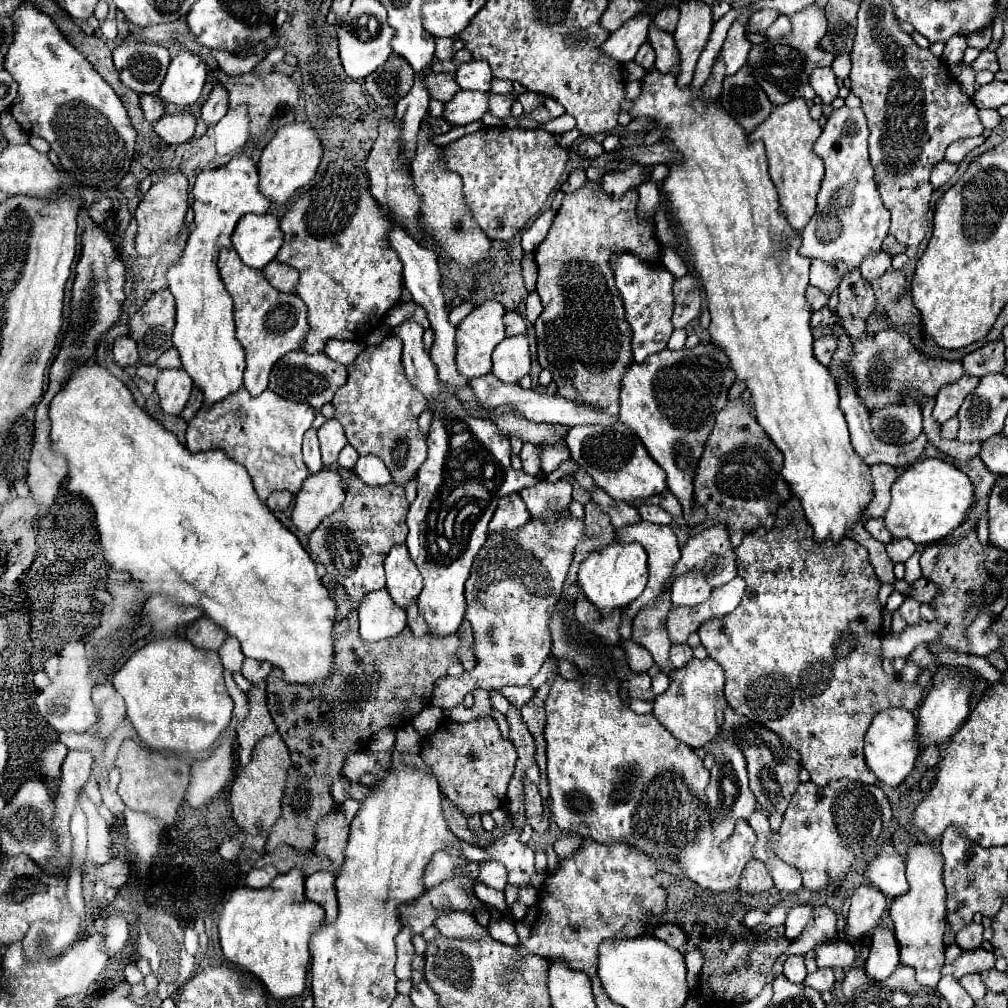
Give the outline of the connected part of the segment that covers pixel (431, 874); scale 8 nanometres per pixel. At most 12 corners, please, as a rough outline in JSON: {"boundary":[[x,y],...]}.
{"boundary":[[438,853],[426,865],[424,885],[432,889],[454,875],[454,857]]}

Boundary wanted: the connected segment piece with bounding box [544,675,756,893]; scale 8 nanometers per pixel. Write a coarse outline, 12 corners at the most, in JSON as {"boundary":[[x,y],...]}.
{"boundary":[[614,677],[546,699],[552,815],[732,891],[714,847],[702,759]]}

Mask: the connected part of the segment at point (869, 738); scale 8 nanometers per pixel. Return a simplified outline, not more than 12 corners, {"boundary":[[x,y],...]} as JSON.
{"boundary":[[886,709],[864,737],[866,765],[898,787],[920,753],[916,717]]}

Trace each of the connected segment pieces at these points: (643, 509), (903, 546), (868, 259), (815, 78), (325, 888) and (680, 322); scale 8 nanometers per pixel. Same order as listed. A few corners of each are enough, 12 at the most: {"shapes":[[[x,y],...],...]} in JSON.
{"shapes":[[[640,505],[638,513],[648,523],[670,525],[672,517],[660,505]],[[892,539],[886,553],[894,563],[906,563],[916,545],[910,539]],[[872,251],[864,257],[860,273],[866,281],[890,269],[890,255]],[[830,67],[814,69],[810,85],[830,105],[838,97],[836,75]],[[318,871],[306,879],[306,899],[338,913],[335,876]],[[692,275],[674,281],[672,325],[700,315],[700,285]]]}

